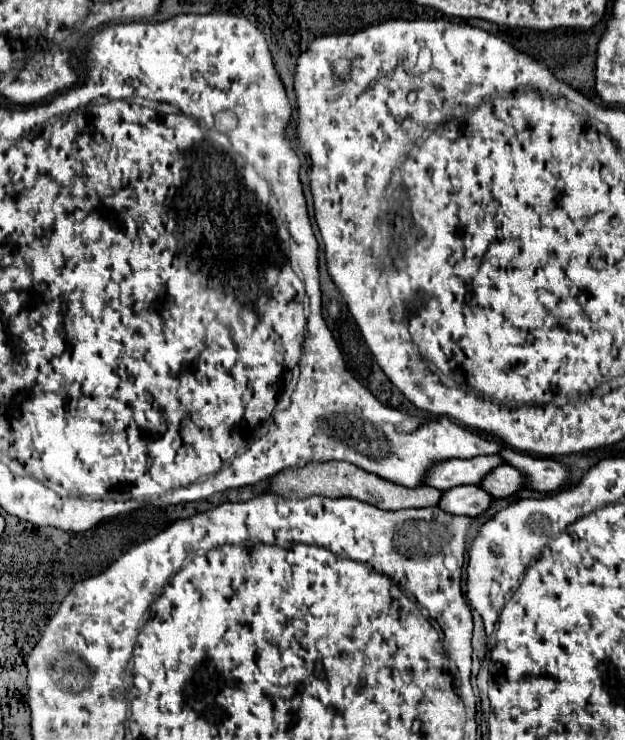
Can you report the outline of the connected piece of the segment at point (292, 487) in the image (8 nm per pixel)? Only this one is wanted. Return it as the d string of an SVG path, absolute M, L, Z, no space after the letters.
M324 462L324 464L308 464L308 466L298 466L298 468L288 468L280 474L276 474L270 480L270 490L284 494L284 496L328 496L328 498L356 498L362 502L368 502L372 506L378 506L382 510L406 510L406 508L428 508L428 506L438 506L442 498L442 490L436 490L432 486L422 486L422 488L406 488L400 484L394 484L390 480L378 478L376 474L370 474L354 464L348 462Z

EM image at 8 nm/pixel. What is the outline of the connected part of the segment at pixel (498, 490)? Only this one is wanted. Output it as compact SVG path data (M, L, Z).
M510 464L498 466L496 470L492 470L492 474L488 474L488 478L484 478L484 482L480 484L484 490L492 492L494 498L508 498L516 492L520 492L522 488L528 488L526 482L526 474L516 470Z

